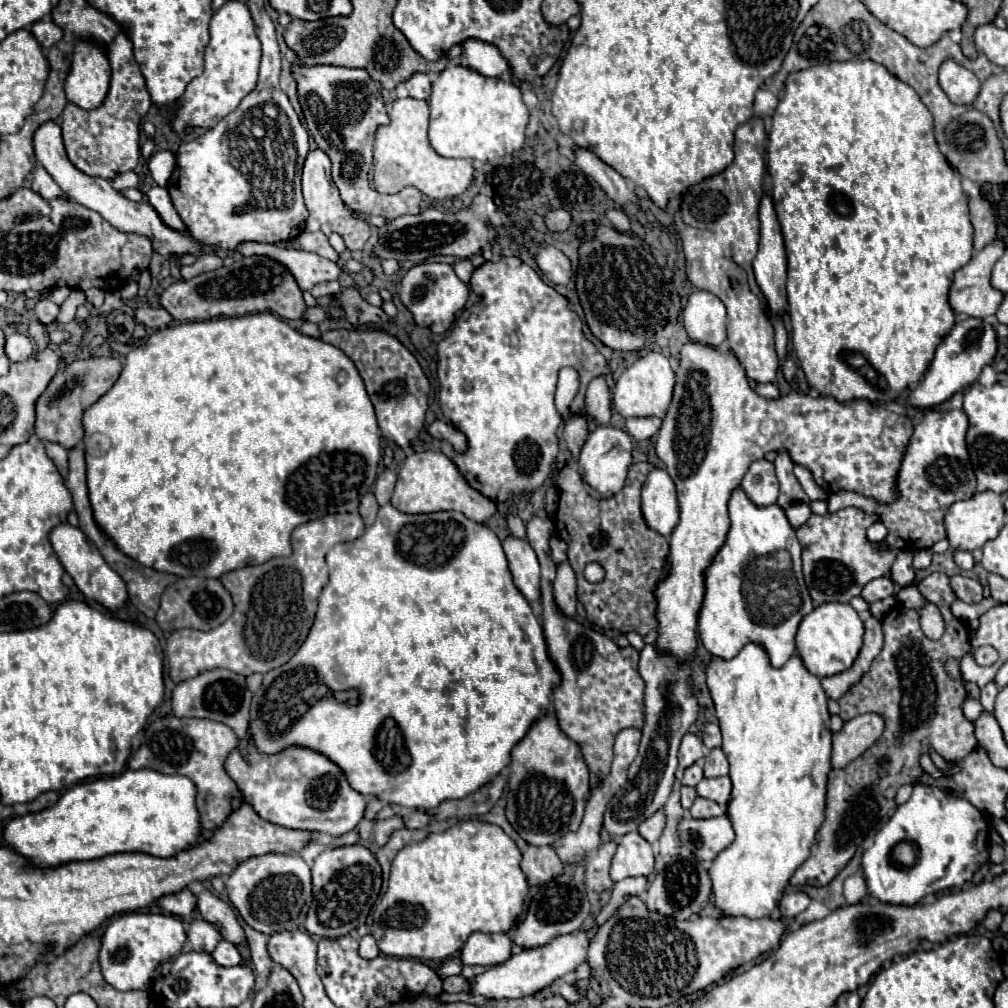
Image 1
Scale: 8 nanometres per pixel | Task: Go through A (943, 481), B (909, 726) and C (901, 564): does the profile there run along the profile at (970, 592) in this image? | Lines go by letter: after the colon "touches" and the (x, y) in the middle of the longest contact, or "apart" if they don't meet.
A: apart
B: touches (952, 588)
C: apart

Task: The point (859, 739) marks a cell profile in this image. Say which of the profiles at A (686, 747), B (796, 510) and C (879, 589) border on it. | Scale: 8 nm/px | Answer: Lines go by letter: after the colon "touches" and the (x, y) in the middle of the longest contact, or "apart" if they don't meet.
A: apart
B: apart
C: apart

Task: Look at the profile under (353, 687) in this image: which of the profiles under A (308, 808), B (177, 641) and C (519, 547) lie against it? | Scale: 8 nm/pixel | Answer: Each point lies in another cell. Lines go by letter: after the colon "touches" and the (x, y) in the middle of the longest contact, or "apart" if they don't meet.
A: touches (310, 749)
B: touches (317, 599)
C: touches (512, 576)

